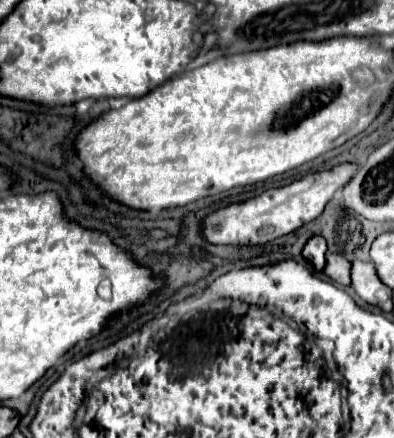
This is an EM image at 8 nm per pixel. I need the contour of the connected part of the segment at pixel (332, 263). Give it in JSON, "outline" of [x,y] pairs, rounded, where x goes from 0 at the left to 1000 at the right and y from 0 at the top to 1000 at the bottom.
{"outline":[[[835,580],[820,621],[845,644],[855,644],[865,653],[886,653],[891,648],[891,639],[886,639],[886,612],[891,612],[891,603],[886,603],[886,594],[876,594],[876,584],[865,584],[865,580]]]}

